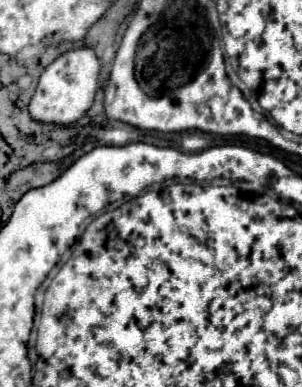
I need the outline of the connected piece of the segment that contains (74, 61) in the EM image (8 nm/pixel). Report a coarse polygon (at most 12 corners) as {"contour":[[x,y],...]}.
{"contour":[[94,48],[60,54],[40,76],[30,116],[72,124],[92,106]]}

